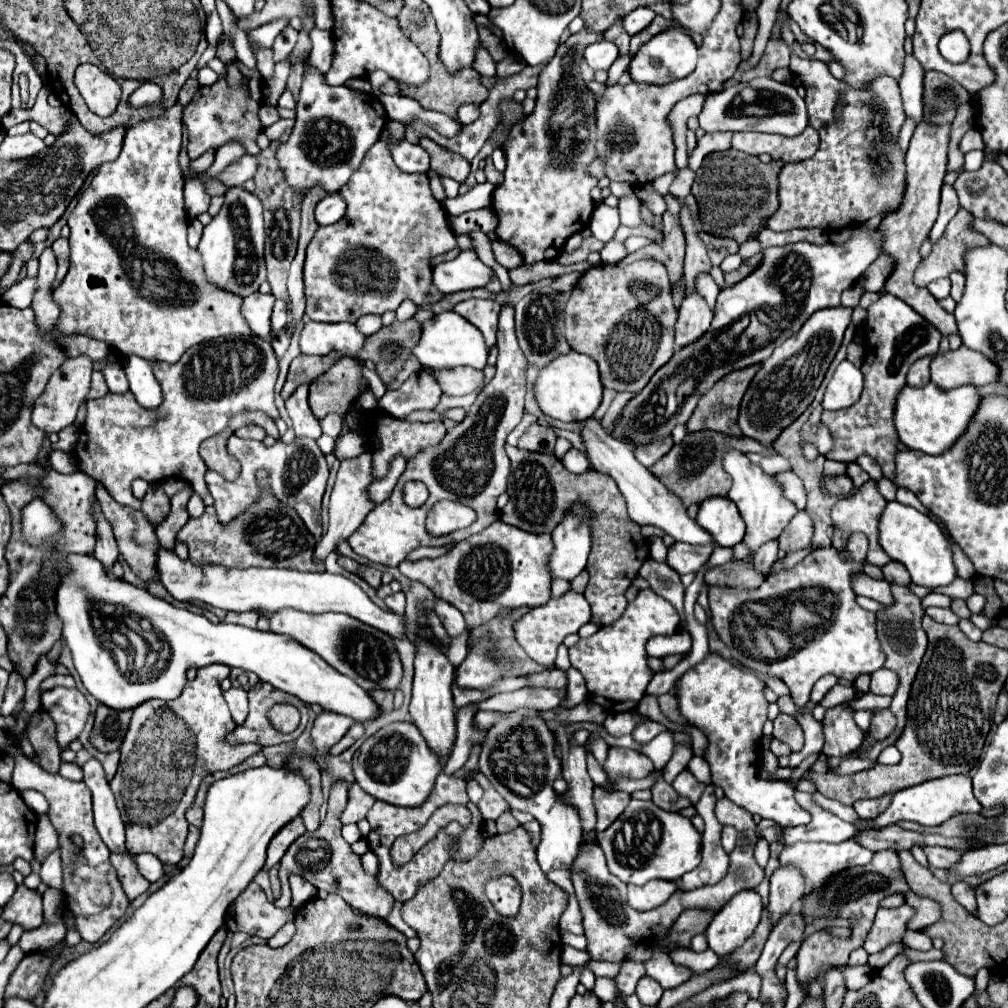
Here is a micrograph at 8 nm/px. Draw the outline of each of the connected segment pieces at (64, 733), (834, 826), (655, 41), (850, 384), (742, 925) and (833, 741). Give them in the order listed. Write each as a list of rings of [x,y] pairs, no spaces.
[[[55,686],[41,692],[41,706],[55,722],[55,740],[61,750],[67,750],[69,744],[83,732],[89,718],[87,698],[71,688]]]
[[[797,792],[797,798],[801,798],[801,804],[807,804],[807,810],[811,812],[811,822],[807,826],[793,826],[781,830],[781,840],[785,846],[791,846],[795,842],[843,842],[851,840],[859,830],[839,820],[829,810],[821,808],[817,802],[811,802],[809,792]]]
[[[675,26],[675,28],[667,28],[667,30],[659,32],[647,44],[643,44],[639,48],[639,52],[635,54],[635,58],[631,60],[629,70],[631,70],[631,76],[635,82],[667,84],[671,80],[691,74],[695,70],[695,62],[697,62],[697,44],[685,32],[683,26]]]
[[[843,360],[831,382],[827,384],[825,396],[823,396],[823,408],[825,410],[841,410],[847,408],[851,404],[855,404],[855,400],[859,400],[859,394],[863,390],[863,374],[861,370],[851,364],[849,360]]]
[[[743,890],[735,894],[711,920],[705,930],[709,948],[719,956],[727,958],[735,948],[753,934],[761,918],[761,896],[755,890]]]
[[[839,704],[825,712],[825,718],[823,718],[823,732],[825,732],[823,754],[825,756],[845,758],[863,744],[865,732],[855,724],[853,714],[855,710],[849,704]]]

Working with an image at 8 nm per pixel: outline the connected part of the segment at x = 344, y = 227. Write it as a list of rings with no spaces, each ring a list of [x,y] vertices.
[[[383,142],[369,148],[365,160],[351,176],[351,180],[339,190],[347,202],[345,216],[325,228],[319,228],[307,246],[307,258],[303,268],[307,314],[315,322],[355,322],[363,314],[383,314],[385,310],[397,310],[397,306],[409,298],[417,306],[437,302],[443,294],[431,284],[429,258],[445,254],[457,248],[455,234],[447,224],[443,206],[433,198],[427,174],[399,172],[391,154]]]

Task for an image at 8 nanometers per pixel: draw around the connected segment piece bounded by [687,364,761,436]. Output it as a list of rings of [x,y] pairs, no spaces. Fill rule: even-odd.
[[[753,364],[719,380],[715,388],[711,388],[711,392],[699,400],[699,406],[687,422],[687,434],[697,430],[717,430],[731,436],[741,436],[741,430],[737,426],[739,404],[759,368],[761,364]]]

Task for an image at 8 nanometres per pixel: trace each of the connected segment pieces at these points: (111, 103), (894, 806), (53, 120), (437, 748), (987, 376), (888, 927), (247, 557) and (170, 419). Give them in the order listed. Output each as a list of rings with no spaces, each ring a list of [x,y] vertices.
[[[81,64],[75,71],[74,82],[95,114],[109,116],[115,112],[121,88],[107,72],[93,64]]]
[[[955,774],[955,776],[943,776],[943,778],[935,778],[931,782],[923,782],[919,786],[911,786],[907,790],[899,790],[889,808],[879,814],[873,820],[861,820],[856,824],[860,830],[865,830],[869,826],[885,827],[889,824],[895,824],[899,820],[913,820],[919,822],[923,826],[939,826],[945,820],[953,818],[955,814],[961,812],[979,812],[983,806],[977,802],[977,798],[973,796],[973,788],[971,788],[971,778],[967,774]]]
[[[41,88],[39,96],[37,96],[37,102],[33,104],[33,108],[19,108],[19,110],[11,110],[5,118],[3,118],[3,126],[5,130],[9,126],[15,126],[17,122],[23,122],[23,120],[37,120],[41,126],[45,126],[53,136],[61,136],[67,128],[69,128],[69,122],[73,118],[73,114],[65,108],[65,106],[59,106],[59,108],[53,108],[47,104],[47,94],[49,90],[47,88]]]
[[[419,636],[415,652],[415,678],[413,678],[413,698],[409,712],[413,716],[415,726],[425,736],[429,748],[439,756],[447,754],[455,740],[455,704],[453,704],[453,666],[443,654],[443,650],[433,644],[429,638]]]
[[[961,346],[949,352],[937,352],[931,358],[931,382],[943,390],[959,388],[963,384],[983,386],[997,380],[995,364],[983,354]]]
[[[903,904],[899,908],[879,908],[873,928],[865,938],[865,950],[875,954],[893,942],[903,942],[907,932],[907,922],[915,916],[915,908]]]
[[[269,484],[261,486],[261,496],[253,502],[245,512],[235,516],[229,524],[221,524],[215,508],[205,508],[203,516],[189,518],[187,524],[179,530],[175,542],[185,542],[189,548],[189,556],[195,562],[217,562],[227,564],[229,568],[289,568],[299,572],[315,572],[325,570],[323,564],[315,564],[311,560],[315,538],[307,532],[299,514],[275,498]]]
[[[219,336],[191,346],[175,364],[155,362],[153,372],[157,382],[163,388],[163,404],[155,410],[147,410],[135,402],[131,392],[113,394],[99,400],[87,400],[87,420],[75,448],[79,456],[81,472],[103,482],[109,494],[119,502],[131,508],[140,509],[141,500],[133,496],[131,484],[135,478],[143,478],[149,484],[163,482],[165,478],[183,478],[191,488],[203,498],[205,506],[213,506],[213,496],[207,490],[203,472],[207,470],[205,462],[199,458],[199,444],[205,438],[221,434],[229,428],[229,420],[245,410],[261,410],[273,420],[279,418],[279,410],[273,402],[273,388],[277,380],[277,358],[273,354],[271,342],[259,336]]]

